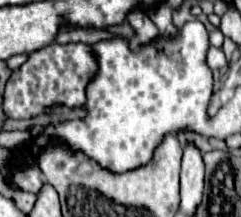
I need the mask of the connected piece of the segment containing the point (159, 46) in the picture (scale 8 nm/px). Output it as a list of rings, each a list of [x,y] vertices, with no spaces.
[[[190,20],[182,28],[178,28],[176,36],[160,36],[140,46],[138,50],[130,50],[128,42],[130,40],[126,36],[114,36],[110,40],[92,44],[92,54],[98,62],[98,70],[86,86],[86,102],[82,104],[86,116],[42,126],[42,132],[38,136],[32,136],[32,144],[28,146],[32,160],[36,160],[48,148],[66,146],[70,152],[86,154],[100,168],[112,174],[124,174],[146,166],[166,134],[178,136],[180,132],[196,132],[204,138],[210,138],[210,116],[206,108],[214,92],[214,80],[212,70],[206,64],[206,50],[210,42],[204,24],[198,20]]]

